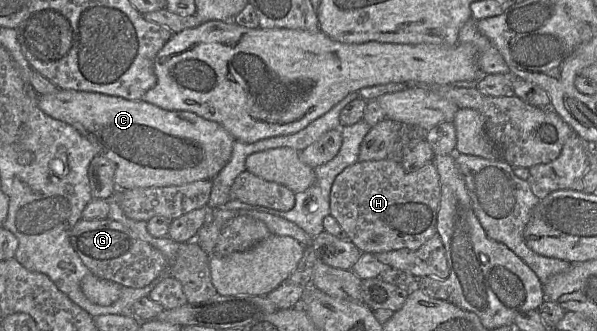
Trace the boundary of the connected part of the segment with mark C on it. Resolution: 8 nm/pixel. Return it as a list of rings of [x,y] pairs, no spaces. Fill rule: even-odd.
[[[61,90],[38,95],[37,106],[50,117],[73,126],[115,165],[118,189],[180,186],[197,180],[212,180],[228,162],[234,138],[218,123],[189,111],[168,111],[143,100],[127,100],[94,92]]]

